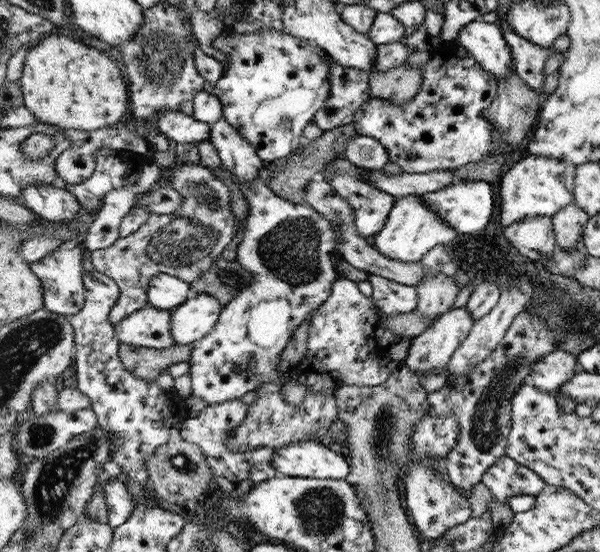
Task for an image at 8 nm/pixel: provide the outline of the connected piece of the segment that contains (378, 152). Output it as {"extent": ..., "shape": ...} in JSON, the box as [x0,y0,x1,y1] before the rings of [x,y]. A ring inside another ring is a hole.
{"extent":[343,136,389,170],"shape":[[[357,136],[351,139],[343,151],[343,157],[365,170],[382,170],[389,162],[388,150],[371,136]]]}

